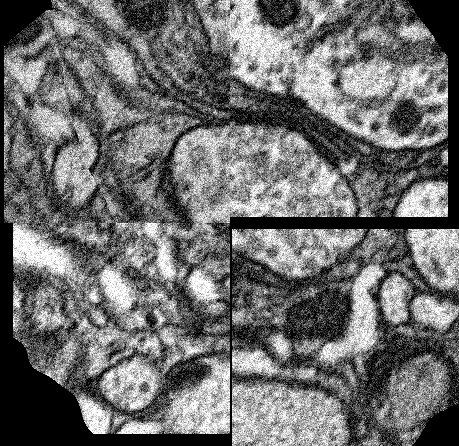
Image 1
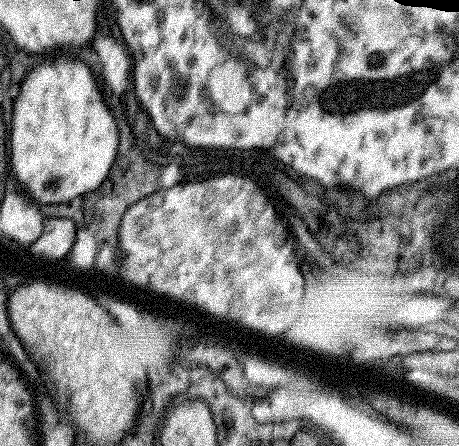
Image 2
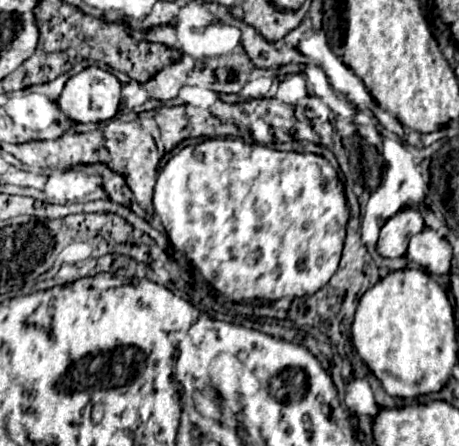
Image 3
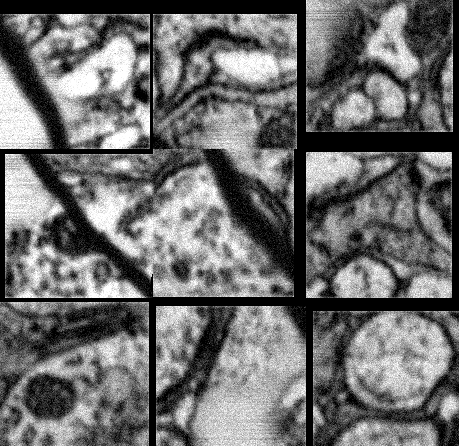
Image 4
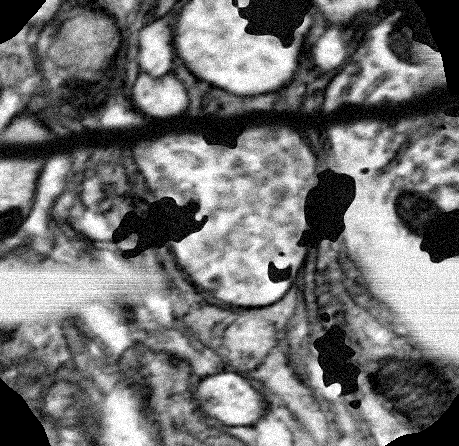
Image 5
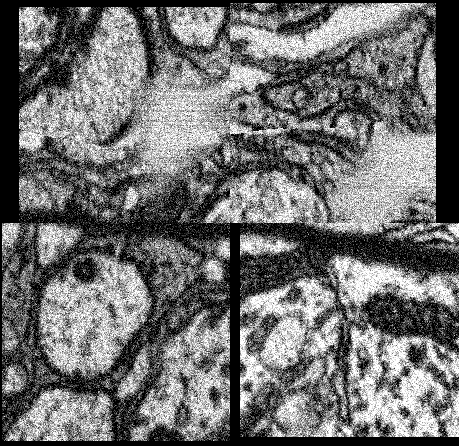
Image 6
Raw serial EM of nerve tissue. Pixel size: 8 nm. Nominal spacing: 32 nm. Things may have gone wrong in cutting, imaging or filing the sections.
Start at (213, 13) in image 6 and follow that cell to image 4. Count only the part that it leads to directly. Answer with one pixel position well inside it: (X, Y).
(26, 27)

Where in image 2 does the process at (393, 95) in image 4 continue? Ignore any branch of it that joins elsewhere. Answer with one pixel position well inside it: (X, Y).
(57, 241)

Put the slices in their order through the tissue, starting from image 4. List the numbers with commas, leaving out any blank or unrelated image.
4, 3, 5, 1, 2, 6

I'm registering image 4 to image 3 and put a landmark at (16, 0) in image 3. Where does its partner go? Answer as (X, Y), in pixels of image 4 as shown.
(445, 171)

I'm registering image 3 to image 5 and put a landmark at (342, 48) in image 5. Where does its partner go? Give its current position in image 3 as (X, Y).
(357, 414)

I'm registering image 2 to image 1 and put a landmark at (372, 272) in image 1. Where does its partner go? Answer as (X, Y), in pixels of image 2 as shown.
(86, 243)

